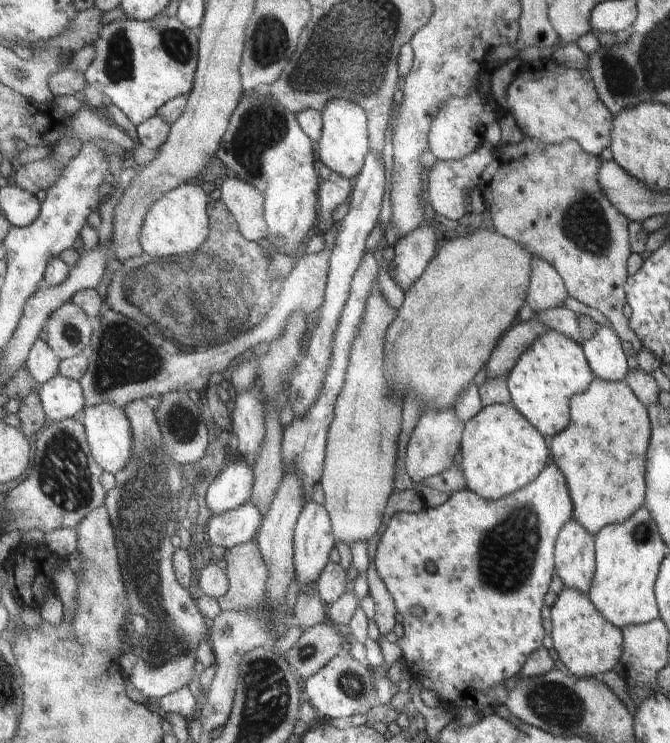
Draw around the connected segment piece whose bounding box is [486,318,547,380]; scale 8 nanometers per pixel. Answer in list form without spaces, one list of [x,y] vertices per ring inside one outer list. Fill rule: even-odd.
[[[537,318],[528,322],[521,321],[516,326],[512,326],[504,334],[504,338],[498,342],[498,346],[492,350],[492,356],[486,368],[487,380],[507,377],[518,358],[527,349],[530,349],[538,336],[541,336],[546,330],[545,325],[537,322]]]

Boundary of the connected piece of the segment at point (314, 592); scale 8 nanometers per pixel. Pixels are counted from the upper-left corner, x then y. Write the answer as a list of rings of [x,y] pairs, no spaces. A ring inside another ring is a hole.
[[[317,583],[299,592],[297,604],[294,608],[295,619],[305,632],[326,622],[327,608],[324,603]]]

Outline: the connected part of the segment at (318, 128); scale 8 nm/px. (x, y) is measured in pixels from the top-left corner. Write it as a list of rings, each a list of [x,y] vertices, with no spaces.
[[[336,98],[320,113],[315,109],[307,109],[297,114],[300,125],[311,138],[318,142],[321,161],[324,165],[344,177],[356,178],[363,172],[368,154],[372,150],[371,120],[367,111],[349,99]]]

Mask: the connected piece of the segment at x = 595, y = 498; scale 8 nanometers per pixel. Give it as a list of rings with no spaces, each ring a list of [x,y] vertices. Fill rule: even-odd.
[[[597,377],[585,392],[572,396],[569,410],[570,425],[553,437],[550,452],[566,480],[573,505],[573,520],[595,536],[604,526],[624,523],[636,510],[645,506],[646,454],[651,440],[649,415],[625,381],[606,381]]]

